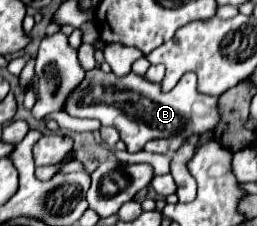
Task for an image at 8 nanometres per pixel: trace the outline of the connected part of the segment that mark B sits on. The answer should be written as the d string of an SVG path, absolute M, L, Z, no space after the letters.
M93 69L85 75L83 85L67 101L67 113L73 117L97 119L101 125L115 127L127 145L129 153L137 153L151 139L181 137L189 139L193 133L203 135L217 129L221 123L219 97L197 93L195 73L185 73L181 81L169 93L161 91L161 85L149 83L145 77L129 73L127 77L117 77L115 73L103 73Z

